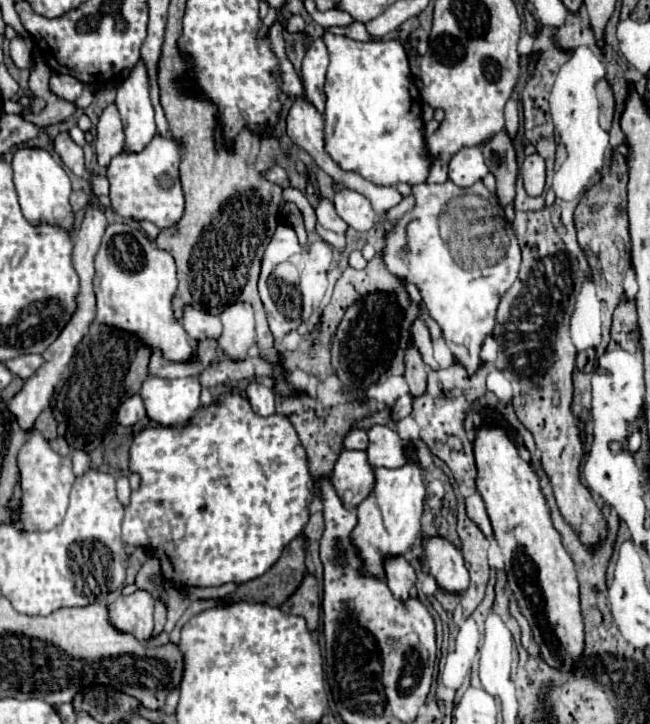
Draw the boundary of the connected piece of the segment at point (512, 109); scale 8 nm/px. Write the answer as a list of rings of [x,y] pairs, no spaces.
[[[509,99],[505,105],[505,129],[509,131],[511,137],[517,133],[517,121],[519,121],[519,107],[515,99]]]

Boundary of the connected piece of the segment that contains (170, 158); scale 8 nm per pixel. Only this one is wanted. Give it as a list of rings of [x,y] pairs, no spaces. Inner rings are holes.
[[[155,135],[151,143],[139,151],[121,151],[113,157],[107,179],[111,183],[111,209],[127,219],[151,221],[161,229],[175,225],[183,215],[183,189],[179,181],[179,163],[181,163],[181,139],[171,135]]]

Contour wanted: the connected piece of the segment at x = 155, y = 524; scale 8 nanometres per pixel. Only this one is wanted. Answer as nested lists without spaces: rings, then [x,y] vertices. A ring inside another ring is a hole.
[[[221,393],[217,395],[211,405],[199,407],[195,415],[181,427],[145,427],[131,445],[131,457],[129,457],[129,471],[137,473],[141,477],[139,489],[131,493],[131,501],[125,507],[125,519],[123,519],[123,541],[133,547],[145,547],[153,551],[153,557],[159,559],[161,571],[155,573],[151,579],[161,587],[161,601],[167,603],[169,589],[187,589],[187,587],[219,587],[223,583],[245,583],[255,577],[261,577],[281,555],[281,551],[303,533],[303,527],[309,521],[309,503],[313,499],[313,481],[307,467],[307,455],[303,451],[303,445],[299,443],[299,437],[295,435],[295,429],[291,427],[291,421],[281,415],[269,415],[259,417],[251,411],[249,401],[241,397],[239,393]]]

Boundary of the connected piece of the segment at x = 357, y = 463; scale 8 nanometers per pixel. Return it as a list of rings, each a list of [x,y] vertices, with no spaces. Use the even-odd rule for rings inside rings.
[[[343,449],[331,471],[331,485],[335,487],[341,503],[347,509],[355,509],[373,489],[375,475],[367,463],[365,451]]]

